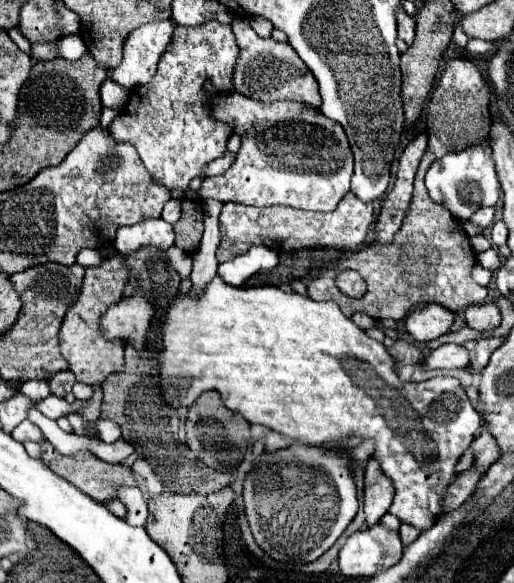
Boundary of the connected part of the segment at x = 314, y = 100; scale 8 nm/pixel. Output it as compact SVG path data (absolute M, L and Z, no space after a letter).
M236 16L232 22L232 32L236 36L240 56L236 60L236 68L232 72L232 86L238 94L260 102L278 102L278 100L294 100L308 106L320 106L320 92L318 84L308 70L308 66L296 56L294 48L288 42L276 42L274 38L260 38L248 18Z

